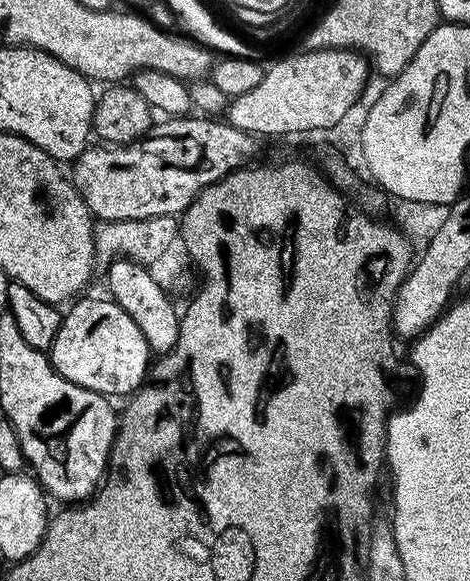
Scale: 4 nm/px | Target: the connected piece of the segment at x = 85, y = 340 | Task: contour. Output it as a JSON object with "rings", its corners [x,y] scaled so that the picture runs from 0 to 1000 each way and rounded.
{"rings":[[[221,511],[166,513],[132,544],[100,609],[109,630],[147,657],[226,683],[277,682],[289,675],[287,649],[306,645],[319,589],[298,561],[243,516]]]}

